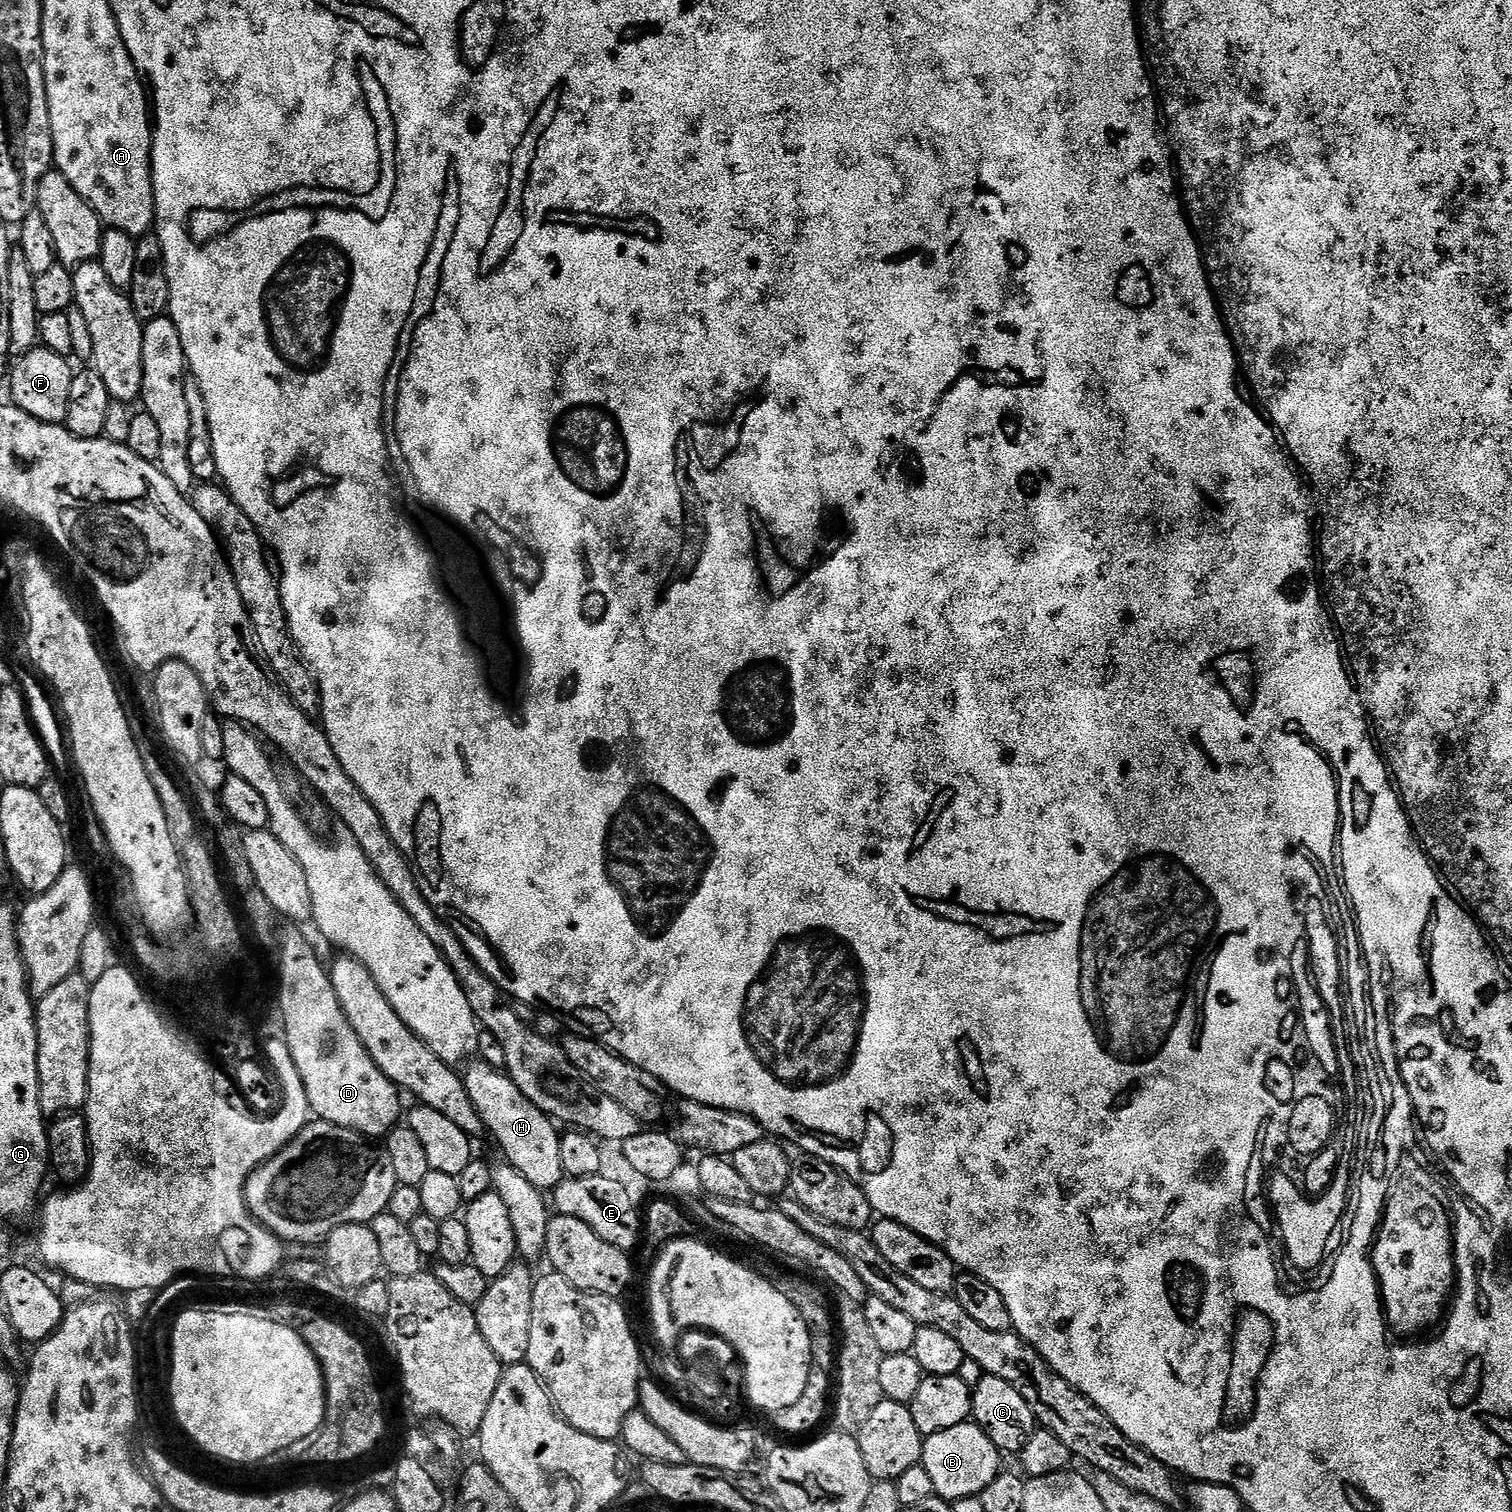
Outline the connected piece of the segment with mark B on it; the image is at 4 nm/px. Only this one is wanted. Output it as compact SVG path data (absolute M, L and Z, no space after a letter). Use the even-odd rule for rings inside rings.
M965 1422L950 1426L950 1430L925 1436L920 1463L934 1482L935 1495L951 1502L979 1496L982 1490L986 1490L986 1486L990 1486L990 1482L994 1482L994 1478L1002 1471L1000 1459L1000 1449L994 1446L994 1442L990 1442L990 1438L986 1438L983 1430L975 1422Z

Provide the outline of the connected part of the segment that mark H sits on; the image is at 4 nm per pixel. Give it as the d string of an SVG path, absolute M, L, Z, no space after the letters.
M483 1062L469 1063L467 1068L468 1072L463 1073L463 1078L468 1097L478 1110L487 1135L492 1135L500 1143L504 1151L503 1159L535 1188L551 1190L558 1187L565 1179L560 1157L561 1135L552 1131L550 1117L538 1110L538 1106L534 1106L534 1102L530 1102L530 1098L526 1098L518 1086L514 1086L507 1071Z

